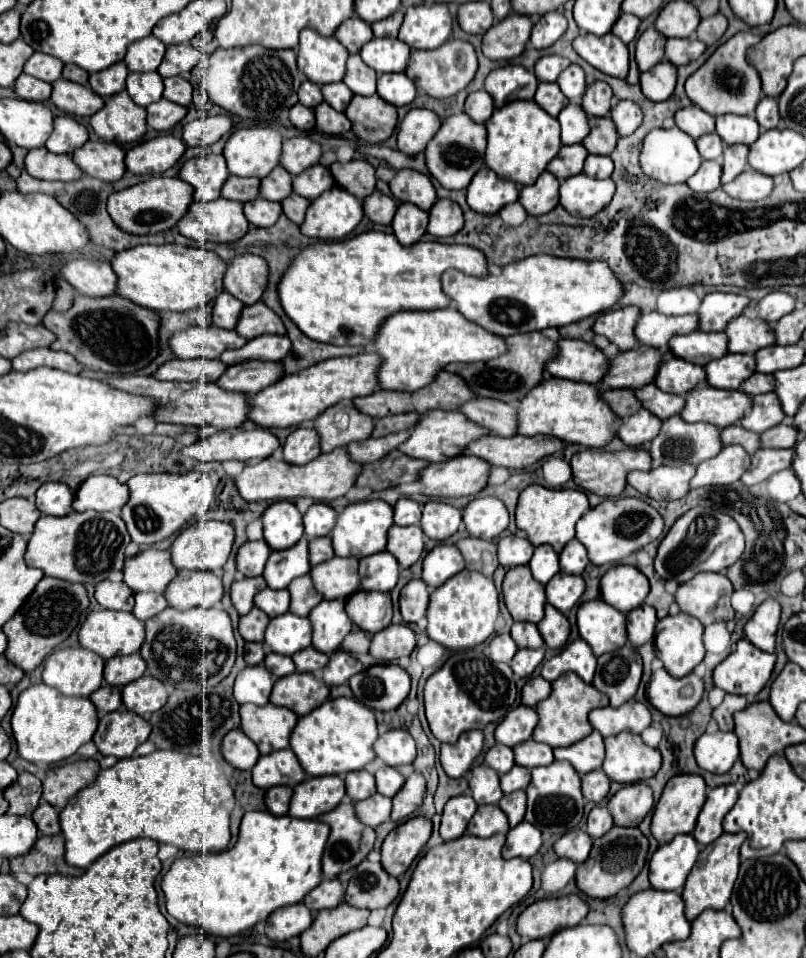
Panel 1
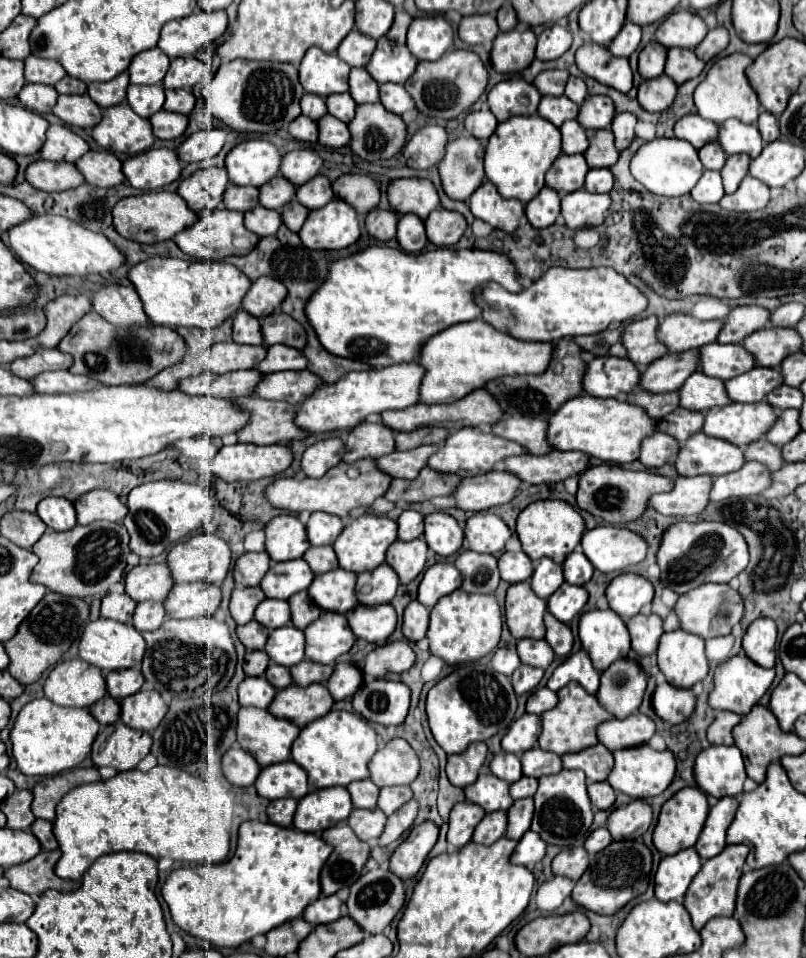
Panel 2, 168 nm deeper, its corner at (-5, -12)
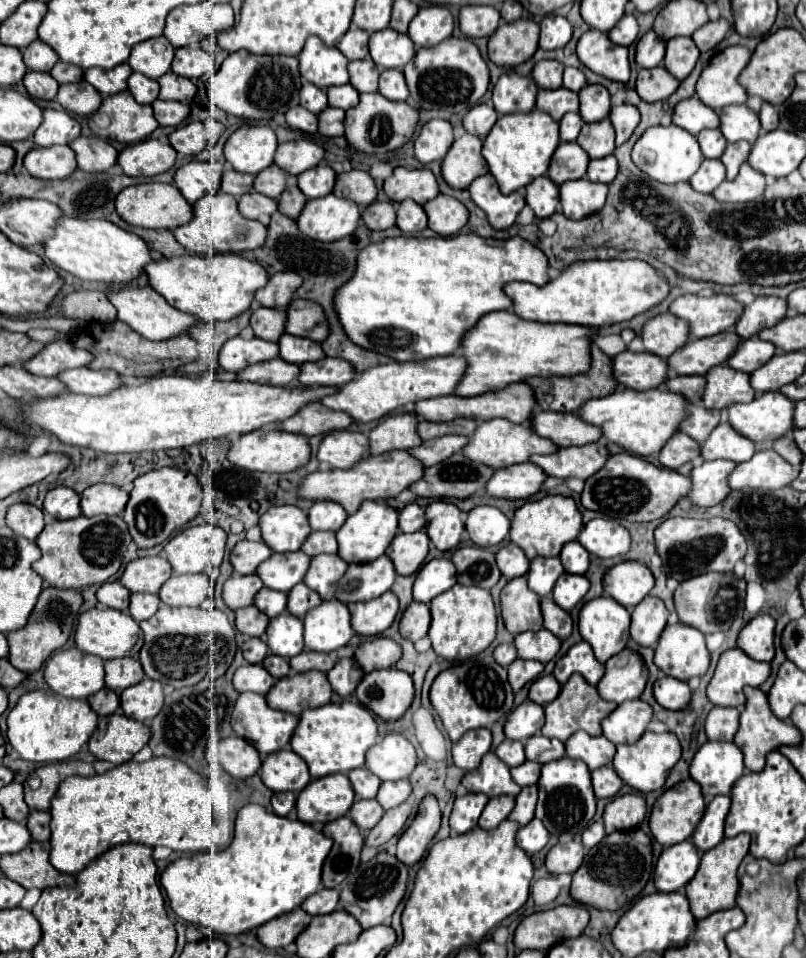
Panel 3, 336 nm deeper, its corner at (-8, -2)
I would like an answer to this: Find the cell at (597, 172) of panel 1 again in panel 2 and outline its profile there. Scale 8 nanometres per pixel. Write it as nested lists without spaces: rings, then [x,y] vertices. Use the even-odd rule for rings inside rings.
[[[609,168],[589,170],[585,180],[587,192],[611,192],[611,188],[613,188],[613,174]]]

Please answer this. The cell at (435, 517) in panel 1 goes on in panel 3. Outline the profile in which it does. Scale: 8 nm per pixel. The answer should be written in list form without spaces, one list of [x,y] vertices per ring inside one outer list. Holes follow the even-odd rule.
[[[432,502],[426,508],[428,516],[428,526],[426,532],[432,540],[432,544],[438,550],[452,550],[458,546],[460,536],[464,532],[464,522],[460,510],[452,502]]]

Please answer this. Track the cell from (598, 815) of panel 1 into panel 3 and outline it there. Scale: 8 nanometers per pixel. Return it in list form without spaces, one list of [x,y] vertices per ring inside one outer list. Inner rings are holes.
[[[594,822],[590,828],[584,830],[584,834],[582,834],[582,844],[584,844],[584,848],[592,848],[592,846],[596,846],[604,836],[606,836],[604,824],[602,824],[602,822]]]

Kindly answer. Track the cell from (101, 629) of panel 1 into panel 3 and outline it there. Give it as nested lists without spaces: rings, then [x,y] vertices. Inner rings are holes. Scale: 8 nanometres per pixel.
[[[92,608],[78,616],[74,642],[82,652],[94,654],[102,660],[124,658],[124,656],[138,658],[138,652],[144,644],[144,634],[142,634],[138,622],[128,612],[120,612],[120,610],[112,610],[112,608]]]

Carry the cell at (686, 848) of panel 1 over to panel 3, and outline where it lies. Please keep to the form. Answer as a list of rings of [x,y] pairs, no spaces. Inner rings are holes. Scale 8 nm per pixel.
[[[690,840],[664,848],[654,870],[656,890],[678,892],[694,878],[698,864],[700,864],[700,852]]]

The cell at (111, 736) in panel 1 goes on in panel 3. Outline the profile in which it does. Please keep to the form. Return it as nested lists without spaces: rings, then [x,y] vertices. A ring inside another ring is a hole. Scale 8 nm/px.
[[[122,712],[100,720],[96,732],[90,736],[90,752],[98,760],[112,764],[124,764],[150,740],[150,728],[134,718],[126,718]]]

